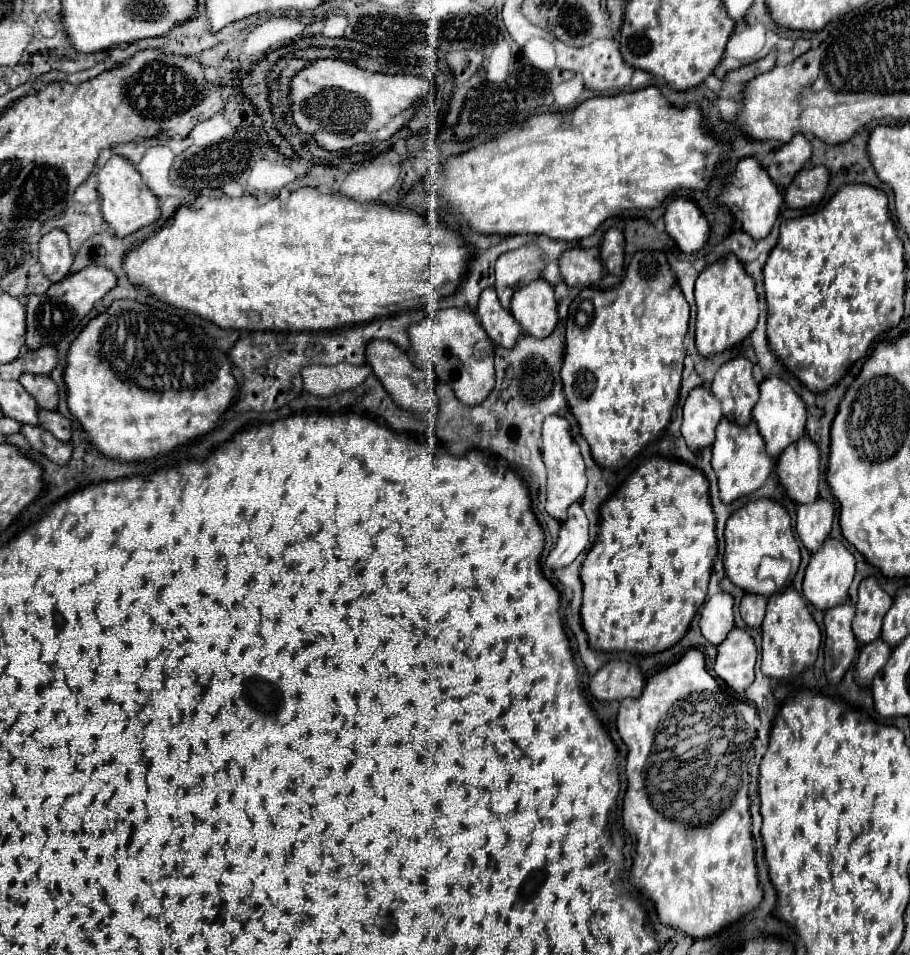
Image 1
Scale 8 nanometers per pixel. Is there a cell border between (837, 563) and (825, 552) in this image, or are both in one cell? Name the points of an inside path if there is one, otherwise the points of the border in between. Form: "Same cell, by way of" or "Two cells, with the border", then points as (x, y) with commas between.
Same cell, by way of (831, 557)

